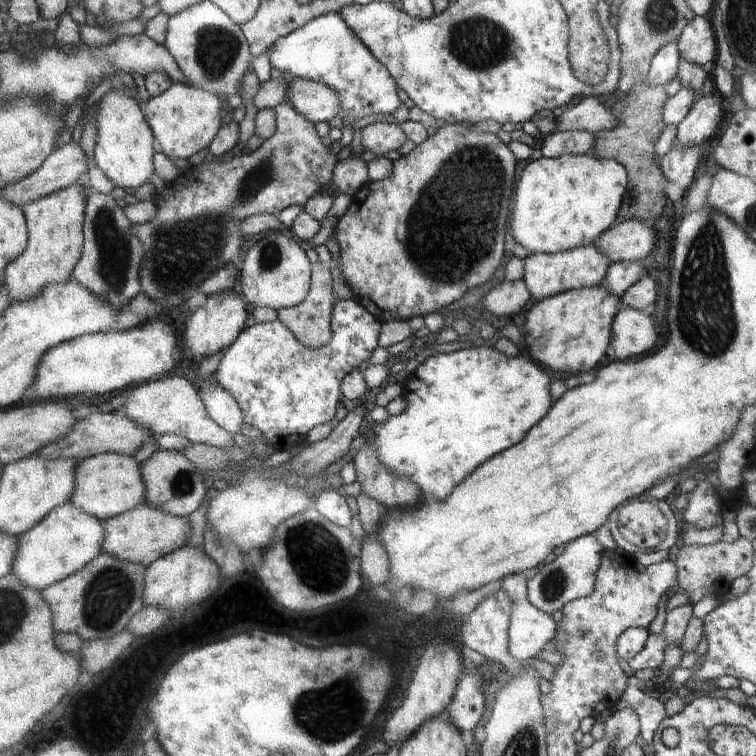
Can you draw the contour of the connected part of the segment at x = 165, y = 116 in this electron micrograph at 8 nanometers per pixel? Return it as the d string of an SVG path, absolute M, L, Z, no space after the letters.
M175 84L163 94L150 97L144 108L157 143L173 158L189 160L197 152L209 150L221 128L221 99L210 92L186 84Z

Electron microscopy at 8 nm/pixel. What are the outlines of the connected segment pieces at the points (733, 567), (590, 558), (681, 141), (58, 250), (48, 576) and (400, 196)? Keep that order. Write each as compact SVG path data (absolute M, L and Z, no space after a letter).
M742 536L731 543L717 541L715 544L703 546L678 545L679 552L675 558L676 584L680 590L687 592L689 605L696 604L703 596L713 594L722 596L728 592L735 578L747 574L751 568L753 552L752 542Z
M594 533L580 536L567 543L559 555L555 555L551 562L543 564L539 572L528 581L529 602L537 607L537 610L550 615L551 612L560 610L565 603L589 596L603 551L604 548L595 539Z
M713 95L701 96L691 103L687 116L676 126L676 135L671 148L700 146L715 132L721 120L721 108Z
M78 182L47 198L22 206L28 220L29 242L27 250L19 256L19 260L15 260L4 270L2 286L8 291L10 304L35 300L45 292L45 288L49 288L49 284L65 284L74 279L73 271L84 252L84 222L88 196L82 184Z
M71 503L51 512L36 527L19 536L20 550L13 564L13 572L23 586L47 590L53 584L69 578L97 558L105 542L105 523Z
M446 123L430 136L421 146L416 147L407 155L393 161L393 172L382 181L367 183L357 194L351 198L351 204L347 212L337 220L335 238L340 245L339 270L349 285L352 296L359 304L363 304L373 316L383 324L393 320L407 321L415 316L424 317L433 312L441 312L441 308L453 304L461 298L468 298L471 291L477 286L491 280L491 276L503 266L505 250L507 250L507 224L511 216L511 202L513 200L513 188L515 188L515 174L517 174L517 157L511 152L508 144L505 144L499 136L485 133L481 126L474 129L467 123Z

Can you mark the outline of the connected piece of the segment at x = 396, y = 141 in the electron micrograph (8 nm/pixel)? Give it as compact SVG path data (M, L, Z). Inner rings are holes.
M373 123L362 131L362 144L364 150L371 150L378 154L377 158L383 157L385 152L399 150L407 142L405 132L397 124Z

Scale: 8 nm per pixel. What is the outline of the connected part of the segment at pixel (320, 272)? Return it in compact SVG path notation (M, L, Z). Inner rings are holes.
M318 260L316 263L313 263L313 286L309 290L309 296L299 306L278 310L278 319L307 348L317 350L318 348L323 348L323 346L331 344L331 340L333 340L332 320L334 306L336 305L333 286L335 286L335 280L333 280L333 274L331 274L328 264Z

